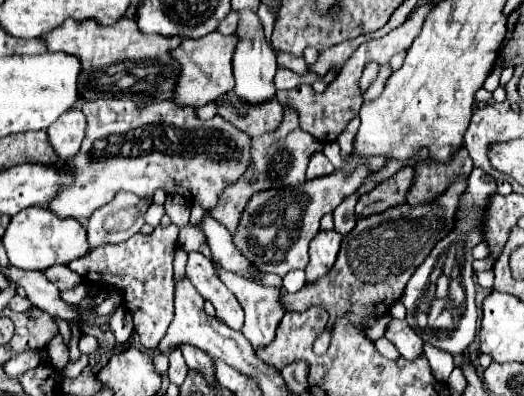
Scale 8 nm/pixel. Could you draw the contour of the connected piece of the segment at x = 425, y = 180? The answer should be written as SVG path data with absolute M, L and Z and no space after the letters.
M459 148L455 152L455 160L451 164L431 164L431 162L421 162L415 166L415 178L413 186L407 192L407 202L411 206L431 202L437 198L459 174L469 176L473 168L473 160L467 152L467 148Z

